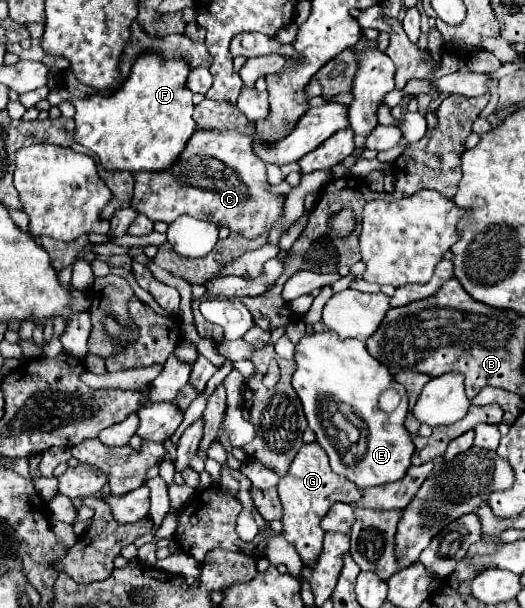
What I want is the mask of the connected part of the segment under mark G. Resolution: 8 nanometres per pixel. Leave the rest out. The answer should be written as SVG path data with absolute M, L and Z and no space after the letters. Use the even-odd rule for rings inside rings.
M315 442L315 444L301 446L289 472L285 476L281 476L277 490L279 490L279 498L283 504L283 518L281 518L283 536L287 542L291 542L297 548L305 566L313 568L321 554L323 536L325 536L325 530L321 528L321 518L329 512L329 508L335 502L357 502L359 488L353 482L345 480L343 476L337 476L331 470L325 450Z

